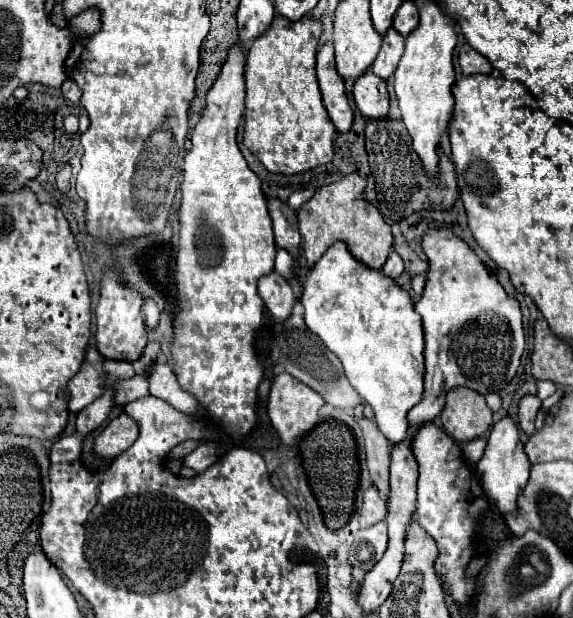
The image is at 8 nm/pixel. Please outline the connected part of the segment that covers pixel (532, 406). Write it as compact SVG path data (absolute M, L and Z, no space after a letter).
M525 396L521 402L519 402L519 426L521 430L531 436L535 434L535 416L541 408L541 400L537 396Z

